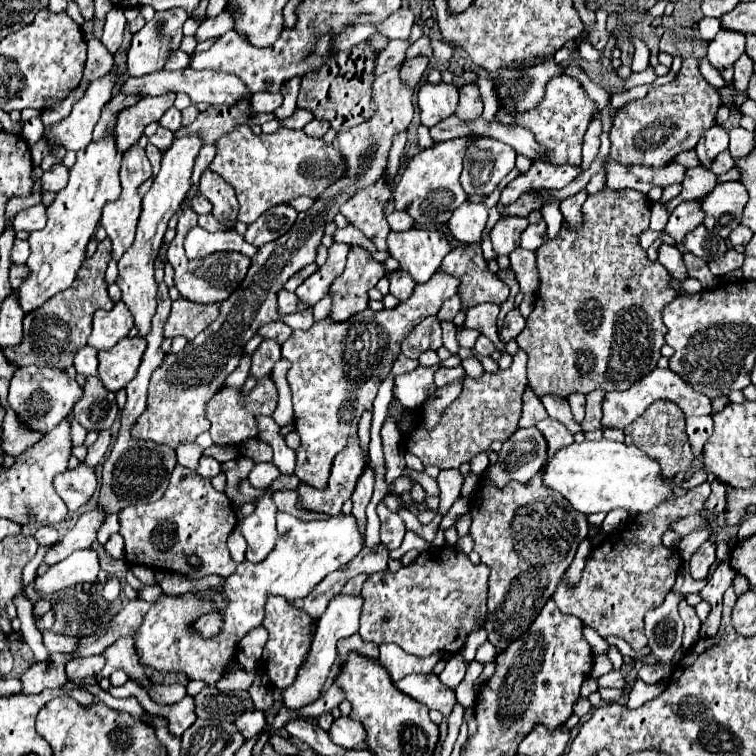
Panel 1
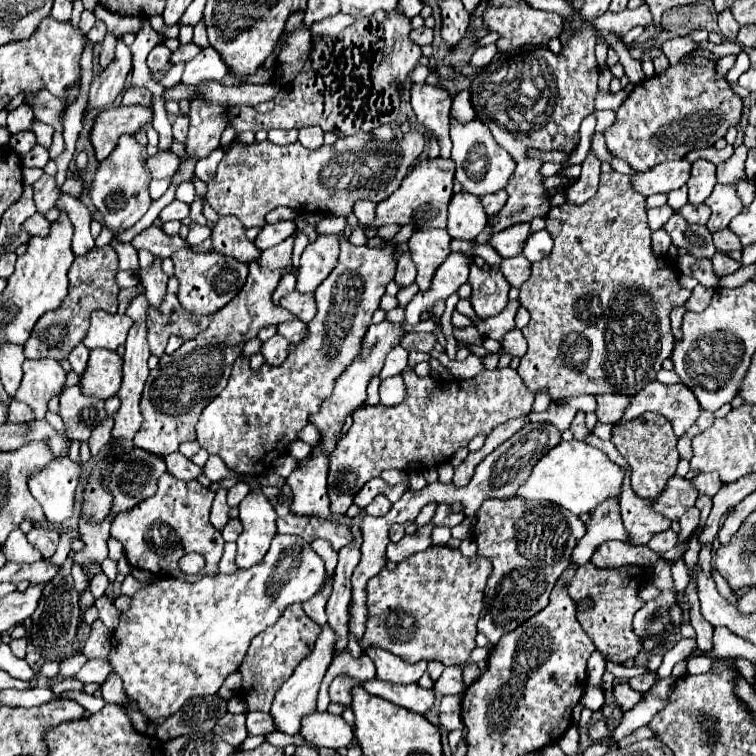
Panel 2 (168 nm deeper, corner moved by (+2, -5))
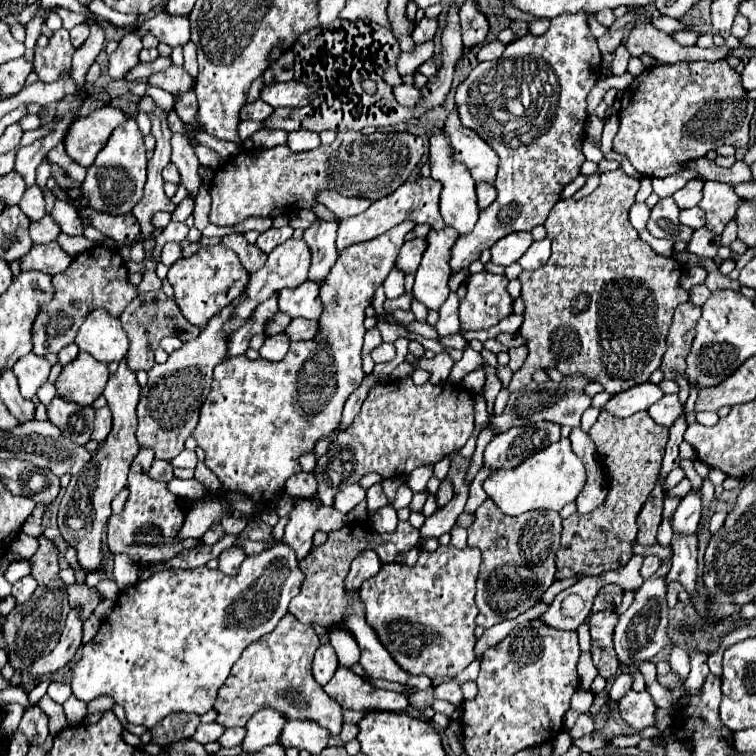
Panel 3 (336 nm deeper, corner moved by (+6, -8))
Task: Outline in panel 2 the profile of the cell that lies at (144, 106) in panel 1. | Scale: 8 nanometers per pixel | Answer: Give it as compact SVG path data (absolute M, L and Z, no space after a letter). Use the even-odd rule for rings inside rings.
M108 107L98 113L94 127L90 131L90 141L98 161L104 161L116 147L120 135L134 135L152 119L152 107Z

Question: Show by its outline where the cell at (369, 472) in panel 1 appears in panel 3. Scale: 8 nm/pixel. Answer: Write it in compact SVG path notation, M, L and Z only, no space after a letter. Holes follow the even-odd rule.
M330 642L320 644L320 648L314 654L314 664L312 664L312 674L314 674L316 682L324 686L334 676L338 666L340 666L340 662L336 660L336 652L330 646Z

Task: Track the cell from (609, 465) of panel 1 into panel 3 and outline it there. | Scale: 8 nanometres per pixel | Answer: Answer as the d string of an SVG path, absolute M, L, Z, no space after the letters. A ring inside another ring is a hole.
M562 438L560 442L550 444L532 458L524 460L518 468L488 476L484 480L484 490L488 498L492 498L504 514L520 516L528 510L538 510L538 508L560 512L566 504L578 500L584 484L586 484L586 468L580 462L580 458L572 452L570 440Z

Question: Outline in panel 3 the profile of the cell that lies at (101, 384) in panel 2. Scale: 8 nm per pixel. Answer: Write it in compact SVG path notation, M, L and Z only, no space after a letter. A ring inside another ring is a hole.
M80 352L74 362L64 366L56 390L58 396L78 402L78 404L92 404L104 390L108 382L110 370L106 364L100 364L96 358Z

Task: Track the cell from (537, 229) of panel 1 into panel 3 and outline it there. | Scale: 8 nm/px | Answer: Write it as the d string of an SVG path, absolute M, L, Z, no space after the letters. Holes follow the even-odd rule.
M544 238L544 240L538 240L534 242L526 252L524 256L518 260L518 264L524 268L524 270L536 270L540 268L542 264L546 264L550 258L550 240Z

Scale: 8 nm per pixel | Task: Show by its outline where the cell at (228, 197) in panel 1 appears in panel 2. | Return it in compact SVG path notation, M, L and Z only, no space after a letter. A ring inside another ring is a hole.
M220 217L212 229L214 251L236 257L242 263L252 263L260 257L260 249L246 237L246 227L236 217Z

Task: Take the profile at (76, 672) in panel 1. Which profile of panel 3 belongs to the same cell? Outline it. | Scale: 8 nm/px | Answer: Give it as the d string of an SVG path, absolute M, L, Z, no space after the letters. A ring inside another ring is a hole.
M276 544L258 556L248 556L236 576L226 576L206 566L156 572L156 576L120 592L114 610L102 620L98 634L92 642L84 644L82 658L74 666L72 692L84 702L110 694L124 708L130 724L142 724L146 728L156 726L172 712L194 712L202 716L214 706L216 692L228 680L242 650L276 628L288 612L290 600L300 592L302 582L304 572L300 572L296 554L288 544Z

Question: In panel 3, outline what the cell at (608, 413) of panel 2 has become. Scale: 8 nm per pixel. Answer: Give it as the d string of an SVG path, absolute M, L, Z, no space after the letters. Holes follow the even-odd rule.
M644 382L644 384L636 386L636 388L630 388L626 392L614 394L604 404L604 410L606 412L612 412L612 416L616 416L616 418L626 418L626 416L632 416L634 412L648 410L662 396L664 396L664 392L656 384Z

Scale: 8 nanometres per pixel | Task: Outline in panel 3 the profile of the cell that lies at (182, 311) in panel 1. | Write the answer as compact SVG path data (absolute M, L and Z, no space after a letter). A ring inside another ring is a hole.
M162 290L138 294L122 312L120 322L130 338L128 366L132 370L150 370L154 366L154 350L158 348L158 344L164 336L178 336L182 342L188 342L188 340L194 340L200 332L200 328L196 328L196 326L188 324L188 320L184 320L178 304L172 298L168 298Z

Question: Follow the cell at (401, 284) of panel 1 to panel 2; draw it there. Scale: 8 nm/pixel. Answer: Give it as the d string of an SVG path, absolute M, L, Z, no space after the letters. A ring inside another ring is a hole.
M406 251L406 253L400 257L400 261L398 261L398 269L396 269L394 281L396 281L400 287L406 287L406 285L414 283L414 279L416 279L416 265L414 265L414 261L412 261L412 257L410 257L410 251Z

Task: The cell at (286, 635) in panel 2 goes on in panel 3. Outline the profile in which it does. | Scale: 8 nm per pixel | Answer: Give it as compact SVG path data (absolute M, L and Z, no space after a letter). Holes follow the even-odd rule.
M288 612L270 634L264 634L260 640L252 642L234 664L228 682L220 688L218 700L214 704L218 710L216 722L224 724L226 728L246 726L254 712L262 708L274 708L290 720L314 720L328 728L332 736L338 736L342 728L342 708L332 702L332 698L320 684L316 684L312 676L312 658L318 646L318 634Z

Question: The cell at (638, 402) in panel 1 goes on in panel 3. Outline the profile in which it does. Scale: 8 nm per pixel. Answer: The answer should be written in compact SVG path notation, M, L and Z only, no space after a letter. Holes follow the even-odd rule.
M664 394L656 404L648 408L648 414L660 426L666 426L666 428L670 428L680 418L680 412L684 412L684 404L680 402L678 394Z

